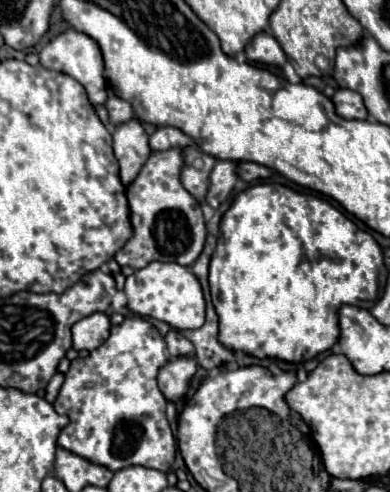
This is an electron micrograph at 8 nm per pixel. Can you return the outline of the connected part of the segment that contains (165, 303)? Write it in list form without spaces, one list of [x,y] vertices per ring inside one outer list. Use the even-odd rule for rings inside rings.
[[[152,261],[144,269],[134,271],[130,277],[126,277],[124,293],[128,297],[128,311],[134,315],[142,317],[152,317],[158,321],[168,323],[176,331],[186,331],[186,329],[198,329],[204,325],[204,315],[206,315],[206,305],[204,305],[204,295],[198,279],[188,267],[174,265],[174,263],[160,263]]]

